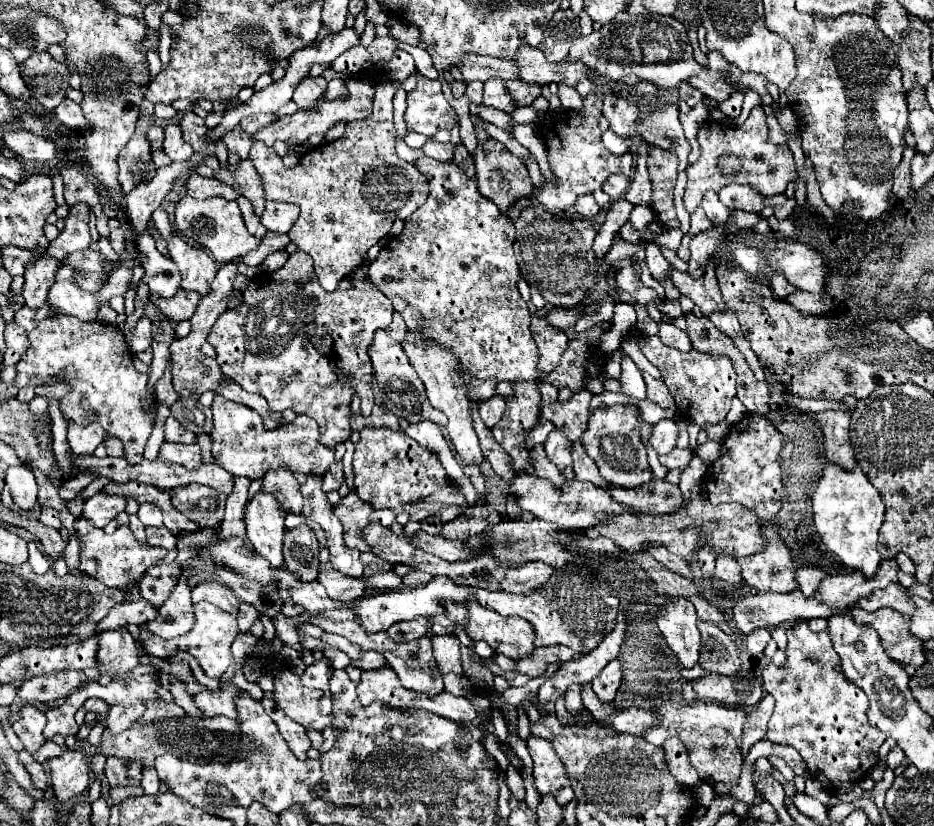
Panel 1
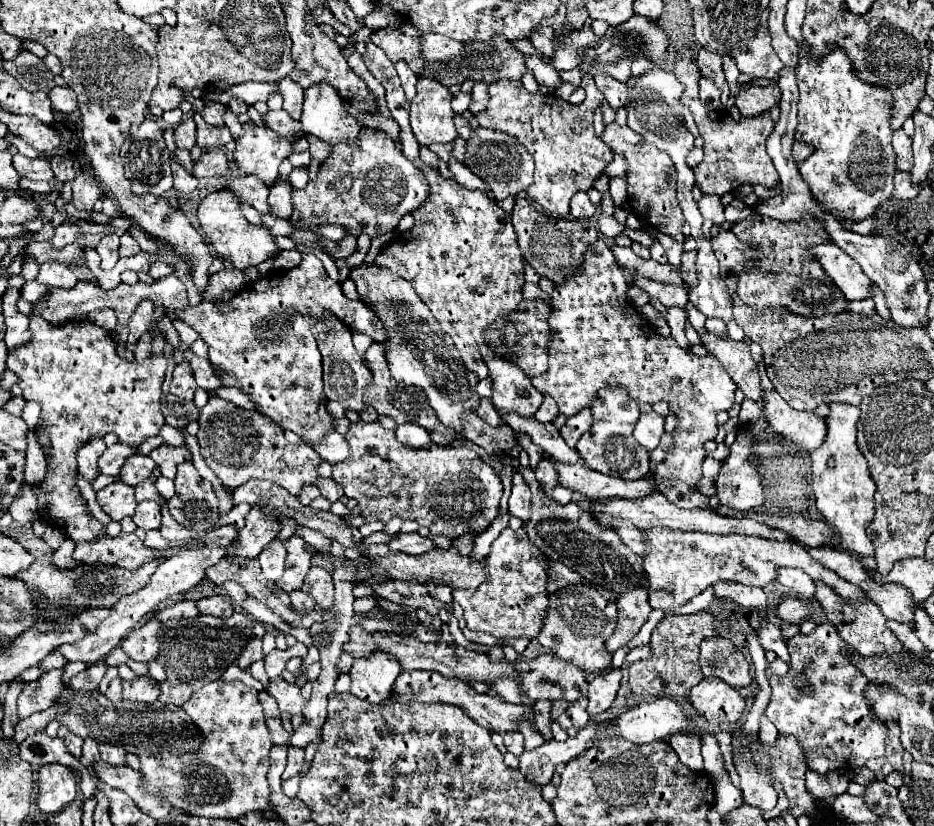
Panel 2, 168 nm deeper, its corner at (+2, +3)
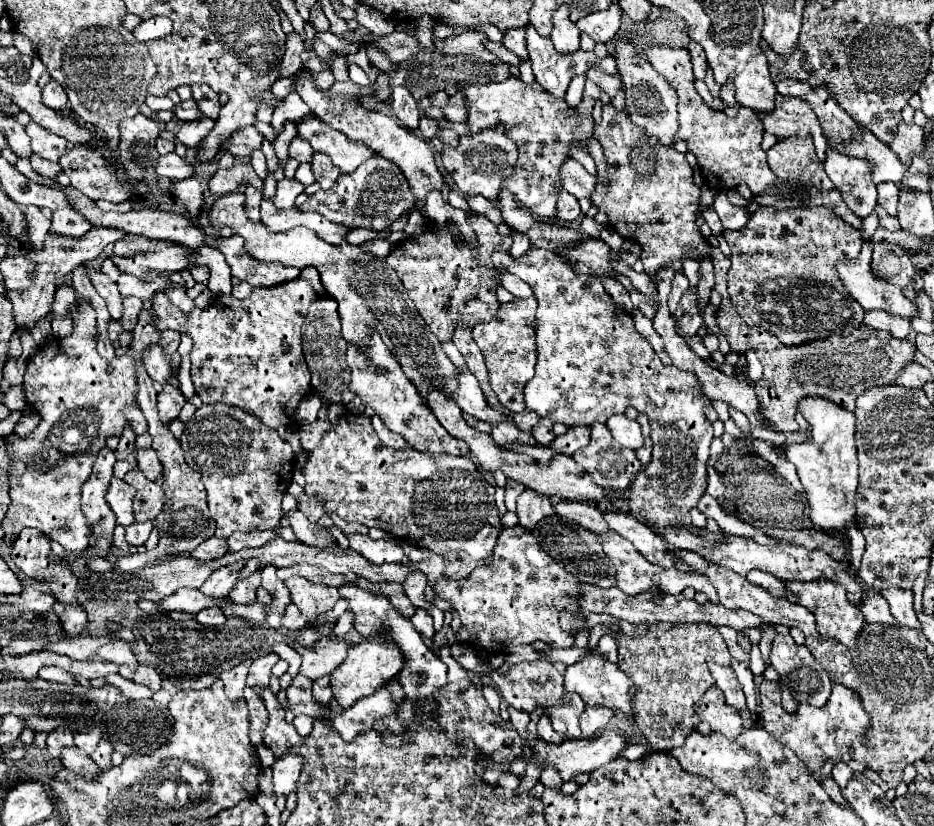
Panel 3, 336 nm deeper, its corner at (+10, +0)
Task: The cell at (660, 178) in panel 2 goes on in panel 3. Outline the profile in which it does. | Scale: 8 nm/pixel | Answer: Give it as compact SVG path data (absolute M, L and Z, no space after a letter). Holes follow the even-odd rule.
M604 106L602 120L594 126L594 138L604 150L610 182L598 182L590 200L608 214L608 226L614 232L642 246L644 272L658 272L666 262L682 258L690 246L700 250L700 258L710 254L706 238L698 228L694 230L700 188L694 186L692 168L684 154L660 146L642 128L630 124L626 112L616 112L612 106ZM634 232L642 236L632 236Z

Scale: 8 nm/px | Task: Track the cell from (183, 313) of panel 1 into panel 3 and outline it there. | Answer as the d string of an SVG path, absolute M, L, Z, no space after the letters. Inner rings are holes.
M172 284L172 286L168 286L168 288L164 288L164 292L166 292L166 296L170 298L170 302L174 302L180 310L184 310L184 312L190 312L192 308L194 308L194 302L192 302L192 298L188 298L188 294L186 294L186 288L182 286L182 284Z

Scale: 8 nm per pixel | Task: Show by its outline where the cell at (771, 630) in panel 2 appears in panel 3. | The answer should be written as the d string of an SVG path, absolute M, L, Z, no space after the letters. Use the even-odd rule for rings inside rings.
M776 634L770 648L770 666L780 674L780 682L790 690L794 700L798 700L800 704L810 704L810 706L826 704L832 690L832 682L826 676L826 670L814 660L808 646L798 646L790 634L784 634L784 636Z

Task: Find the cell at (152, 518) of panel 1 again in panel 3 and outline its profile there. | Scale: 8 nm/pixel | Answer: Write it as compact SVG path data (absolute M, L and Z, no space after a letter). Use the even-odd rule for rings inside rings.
M132 522L130 526L126 526L126 542L132 546L140 546L148 540L150 530L152 530L152 522L142 522L142 524Z

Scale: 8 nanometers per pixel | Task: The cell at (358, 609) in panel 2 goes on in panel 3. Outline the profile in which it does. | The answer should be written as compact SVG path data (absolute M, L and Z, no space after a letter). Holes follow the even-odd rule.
M346 610L346 612L340 616L340 620L336 622L336 626L334 626L334 630L332 630L332 636L344 636L350 628L354 628L354 614L352 614L350 610Z

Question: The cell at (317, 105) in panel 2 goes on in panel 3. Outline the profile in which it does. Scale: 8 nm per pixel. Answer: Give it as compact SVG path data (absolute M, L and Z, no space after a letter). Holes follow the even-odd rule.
M312 112L302 116L302 120L298 122L298 134L308 140L316 152L330 156L332 162L346 174L356 170L360 162L374 154L370 152L370 148L366 148L366 144L354 144L346 134L330 128Z

